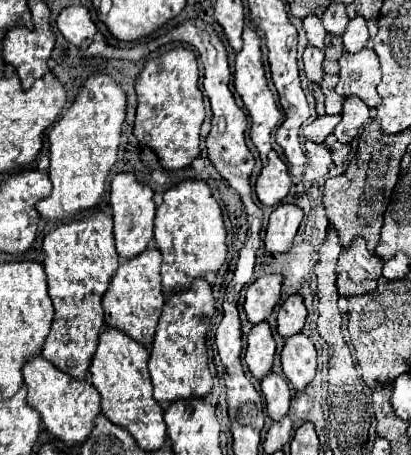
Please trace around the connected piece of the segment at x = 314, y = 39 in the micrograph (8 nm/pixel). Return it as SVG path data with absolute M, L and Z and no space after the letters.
M307 16L307 18L303 18L303 28L305 28L305 32L307 32L307 38L309 38L309 44L311 44L311 46L317 46L317 48L323 48L323 46L325 46L327 30L323 28L321 18L317 18L317 16Z

